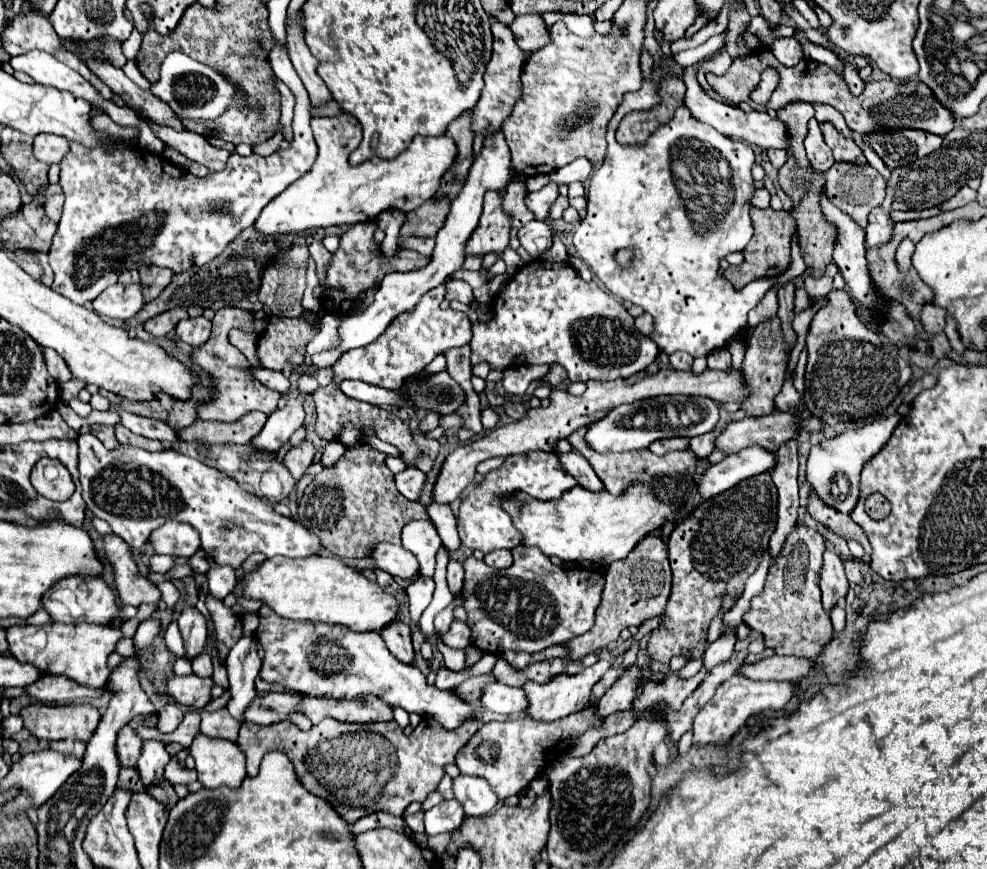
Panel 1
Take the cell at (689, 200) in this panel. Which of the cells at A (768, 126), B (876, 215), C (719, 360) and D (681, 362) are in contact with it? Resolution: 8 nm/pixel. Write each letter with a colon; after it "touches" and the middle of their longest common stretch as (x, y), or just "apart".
A: touches (714, 127)
B: apart
C: touches (714, 349)
D: touches (684, 352)

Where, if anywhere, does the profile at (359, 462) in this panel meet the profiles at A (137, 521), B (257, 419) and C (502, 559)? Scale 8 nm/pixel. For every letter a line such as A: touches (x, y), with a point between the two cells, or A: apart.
A: touches (311, 531)
B: apart
C: apart

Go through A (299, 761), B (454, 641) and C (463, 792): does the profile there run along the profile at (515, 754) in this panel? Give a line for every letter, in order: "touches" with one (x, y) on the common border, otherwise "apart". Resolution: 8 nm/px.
A: touches (466, 743)
B: apart
C: touches (486, 780)

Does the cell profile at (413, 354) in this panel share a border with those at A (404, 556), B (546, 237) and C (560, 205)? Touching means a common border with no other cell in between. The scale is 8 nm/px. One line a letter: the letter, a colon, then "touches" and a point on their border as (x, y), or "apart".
A: apart
B: apart
C: apart

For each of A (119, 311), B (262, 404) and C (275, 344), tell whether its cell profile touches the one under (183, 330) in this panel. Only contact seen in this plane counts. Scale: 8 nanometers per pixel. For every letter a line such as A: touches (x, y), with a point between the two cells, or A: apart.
A: apart
B: touches (208, 337)
C: apart

